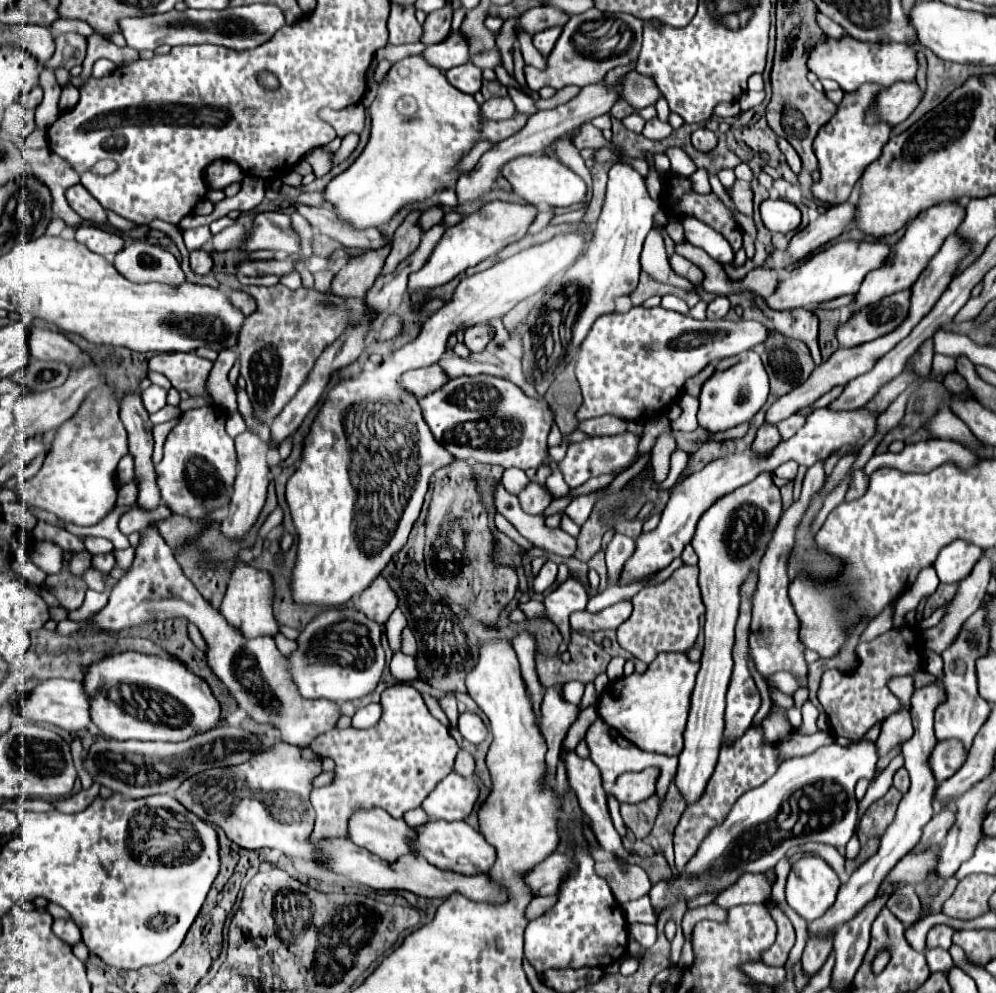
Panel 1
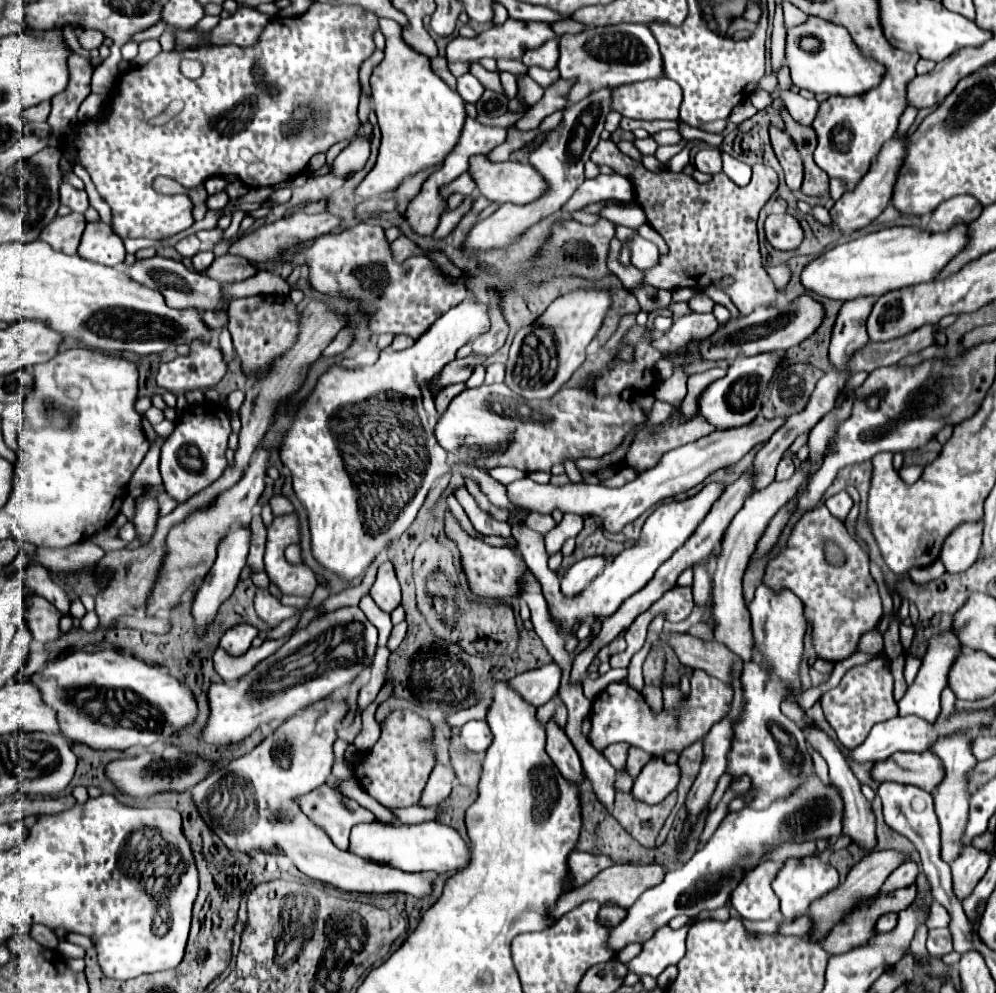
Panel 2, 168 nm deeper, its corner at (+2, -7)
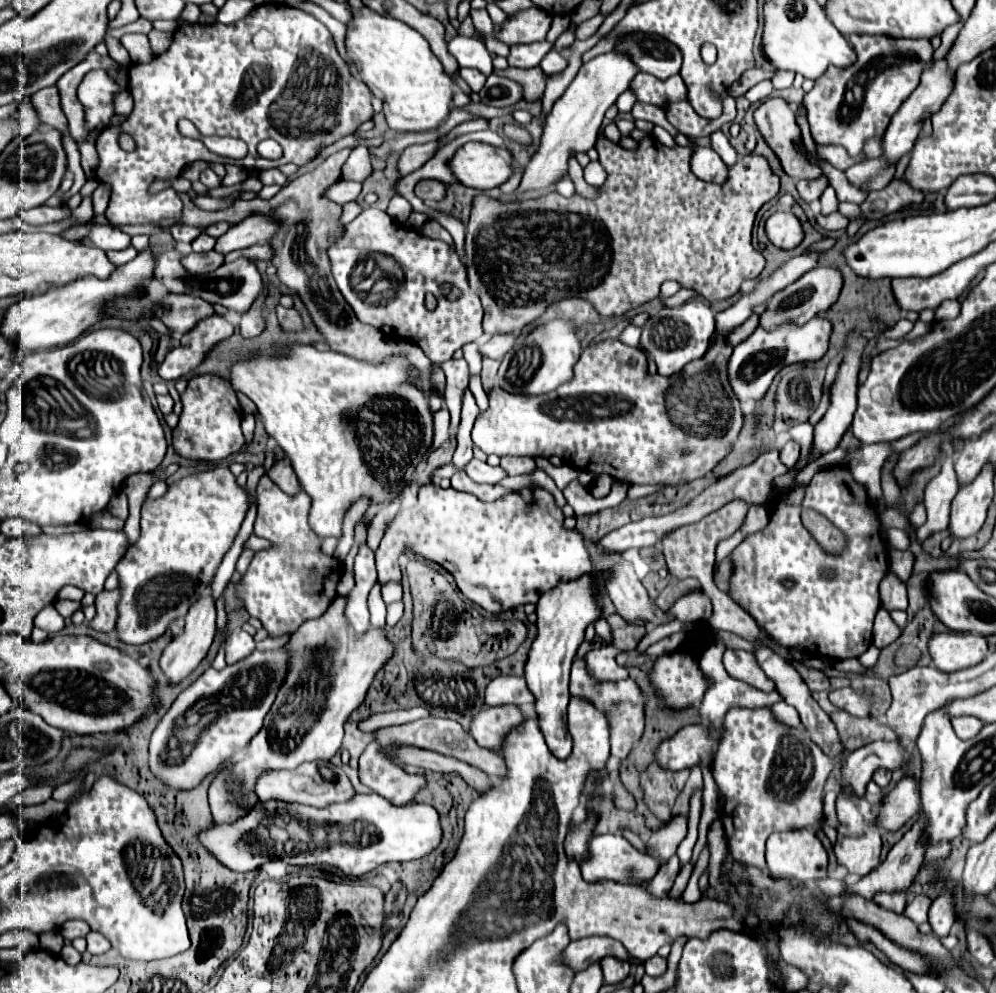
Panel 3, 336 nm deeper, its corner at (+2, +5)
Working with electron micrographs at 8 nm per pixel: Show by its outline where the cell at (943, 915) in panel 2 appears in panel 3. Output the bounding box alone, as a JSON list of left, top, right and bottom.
[904,895,932,925]

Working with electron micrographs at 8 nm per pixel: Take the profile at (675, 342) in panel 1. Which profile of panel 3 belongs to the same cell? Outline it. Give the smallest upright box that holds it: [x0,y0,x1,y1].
[766,267,842,329]

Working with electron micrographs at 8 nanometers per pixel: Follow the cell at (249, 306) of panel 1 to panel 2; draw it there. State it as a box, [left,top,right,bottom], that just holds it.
[200,311,228,329]

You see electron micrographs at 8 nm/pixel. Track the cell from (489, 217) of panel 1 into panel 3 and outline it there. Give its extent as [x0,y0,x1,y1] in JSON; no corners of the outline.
[516,51,638,193]

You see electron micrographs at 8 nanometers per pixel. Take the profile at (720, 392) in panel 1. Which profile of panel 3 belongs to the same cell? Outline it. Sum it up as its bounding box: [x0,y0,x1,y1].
[728,317,832,403]

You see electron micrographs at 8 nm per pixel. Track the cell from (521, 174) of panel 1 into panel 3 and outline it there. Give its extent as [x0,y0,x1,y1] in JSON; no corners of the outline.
[450,143,514,191]

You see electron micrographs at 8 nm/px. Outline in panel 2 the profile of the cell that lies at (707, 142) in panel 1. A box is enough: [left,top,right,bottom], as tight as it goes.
[694,147,722,175]

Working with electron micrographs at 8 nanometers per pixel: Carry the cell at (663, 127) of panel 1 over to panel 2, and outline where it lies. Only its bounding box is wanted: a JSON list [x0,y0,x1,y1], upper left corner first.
[634,139,658,155]

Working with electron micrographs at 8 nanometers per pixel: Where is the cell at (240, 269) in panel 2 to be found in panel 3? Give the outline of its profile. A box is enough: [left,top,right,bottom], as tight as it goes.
[182,251,224,273]

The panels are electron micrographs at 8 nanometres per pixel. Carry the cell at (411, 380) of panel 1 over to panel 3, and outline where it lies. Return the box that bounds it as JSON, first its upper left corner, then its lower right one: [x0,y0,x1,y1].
[480,335,514,359]

